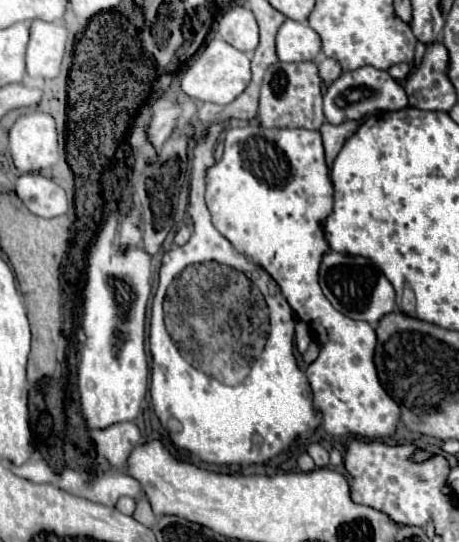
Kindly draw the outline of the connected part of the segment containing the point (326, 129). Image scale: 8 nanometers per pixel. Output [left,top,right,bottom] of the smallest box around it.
[320,121,360,169]

